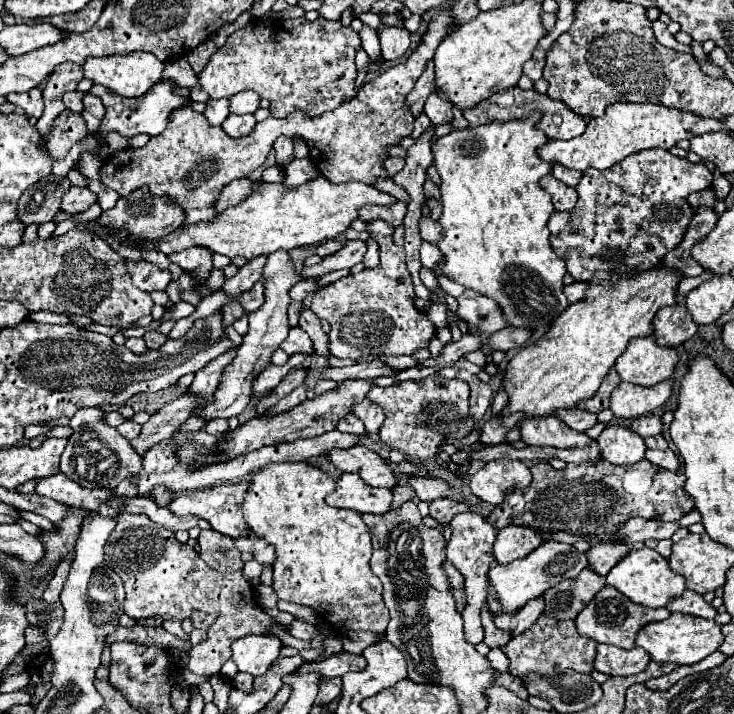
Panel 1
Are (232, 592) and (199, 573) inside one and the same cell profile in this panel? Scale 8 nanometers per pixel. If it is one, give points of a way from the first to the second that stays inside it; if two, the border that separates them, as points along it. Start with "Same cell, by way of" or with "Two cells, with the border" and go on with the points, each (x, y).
Same cell, by way of (235, 587)

